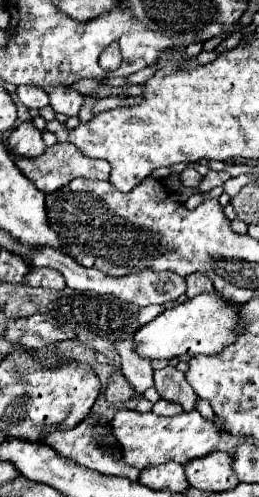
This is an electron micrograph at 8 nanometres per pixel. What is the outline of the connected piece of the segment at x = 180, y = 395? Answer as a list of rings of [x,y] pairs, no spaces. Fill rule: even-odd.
[[[166,366],[162,370],[156,370],[154,372],[154,386],[164,400],[178,402],[178,404],[182,404],[184,410],[190,410],[196,404],[194,390],[186,382],[184,372],[180,372],[176,366]]]

